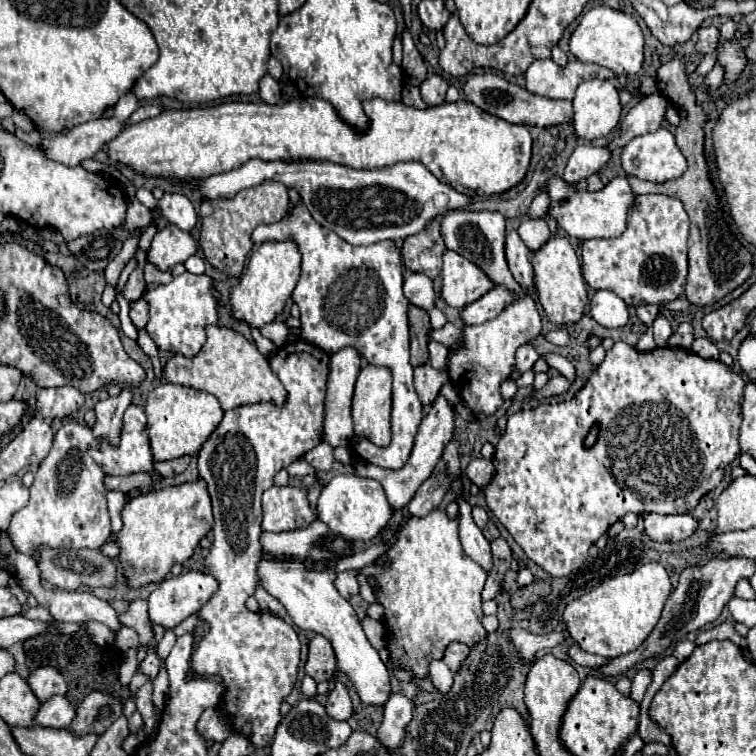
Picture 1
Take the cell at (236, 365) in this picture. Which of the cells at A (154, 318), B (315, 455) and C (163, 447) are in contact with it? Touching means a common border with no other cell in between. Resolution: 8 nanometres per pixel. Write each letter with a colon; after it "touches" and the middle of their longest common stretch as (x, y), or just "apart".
A: touches (201, 346)
B: apart
C: touches (197, 389)

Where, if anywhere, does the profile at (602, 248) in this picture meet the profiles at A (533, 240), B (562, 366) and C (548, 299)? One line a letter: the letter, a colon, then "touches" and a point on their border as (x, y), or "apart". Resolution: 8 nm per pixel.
A: apart
B: apart
C: touches (581, 269)

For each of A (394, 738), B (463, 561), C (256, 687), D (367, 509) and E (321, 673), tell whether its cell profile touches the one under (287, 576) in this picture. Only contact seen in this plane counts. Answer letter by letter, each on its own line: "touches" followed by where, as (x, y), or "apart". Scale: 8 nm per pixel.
A: touches (388, 699)
B: touches (342, 571)
C: touches (257, 569)
D: touches (367, 543)
E: touches (331, 647)

